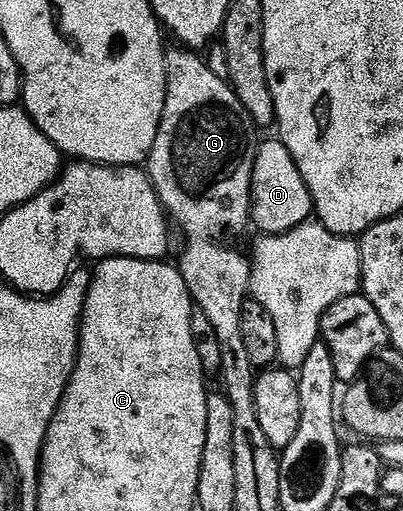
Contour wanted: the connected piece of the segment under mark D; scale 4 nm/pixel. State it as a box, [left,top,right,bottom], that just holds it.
[249,139,313,235]

